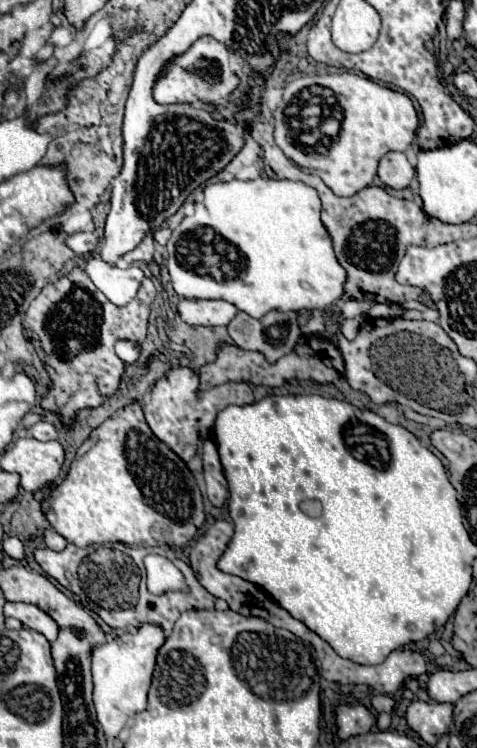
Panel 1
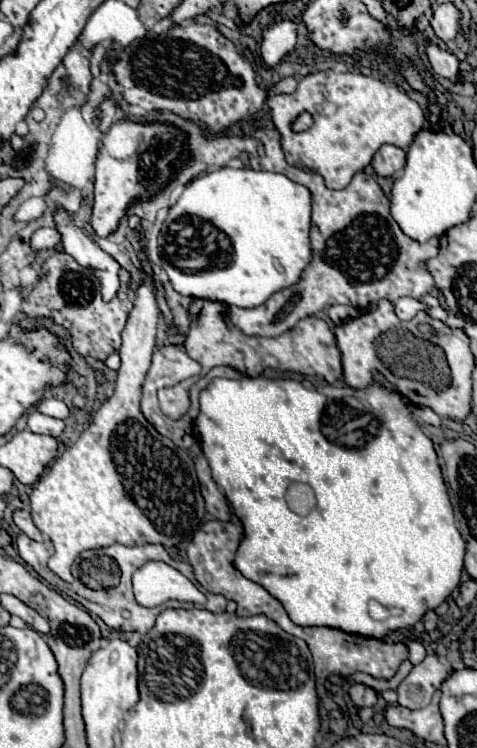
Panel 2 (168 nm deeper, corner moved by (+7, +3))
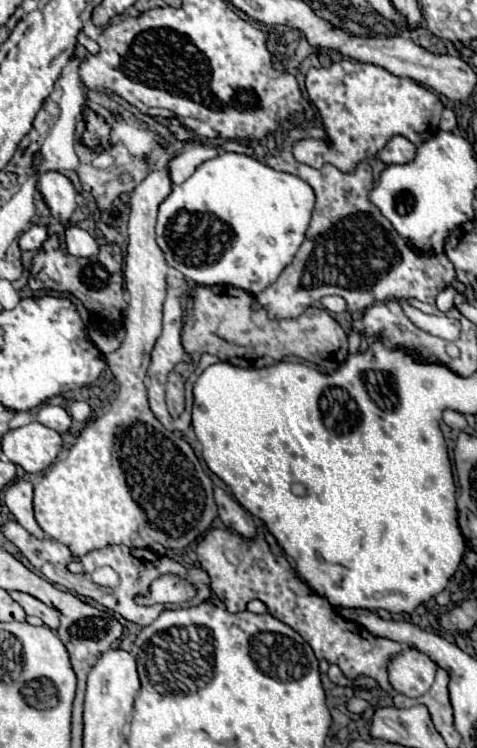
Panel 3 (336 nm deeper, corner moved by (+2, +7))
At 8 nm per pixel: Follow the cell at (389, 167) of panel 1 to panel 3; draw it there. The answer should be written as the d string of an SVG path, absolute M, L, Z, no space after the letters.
M392 137L386 147L378 153L378 159L386 165L400 165L400 163L408 163L412 161L416 155L416 147L414 143L410 143L406 137Z

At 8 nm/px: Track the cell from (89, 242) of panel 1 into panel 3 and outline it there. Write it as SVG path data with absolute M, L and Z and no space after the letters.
M32 225L26 233L22 233L20 249L22 251L38 251L46 239L48 239L48 229L44 225Z

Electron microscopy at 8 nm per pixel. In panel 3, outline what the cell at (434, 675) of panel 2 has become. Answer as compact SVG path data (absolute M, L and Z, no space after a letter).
M404 647L400 655L390 661L390 683L406 697L422 697L434 683L438 665L414 647Z

